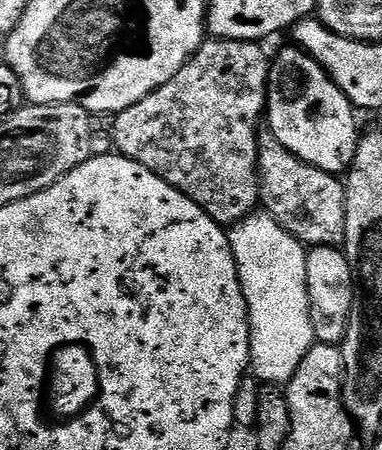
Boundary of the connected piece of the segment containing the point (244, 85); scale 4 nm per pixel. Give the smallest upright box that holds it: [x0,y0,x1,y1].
[112,38,271,228]

